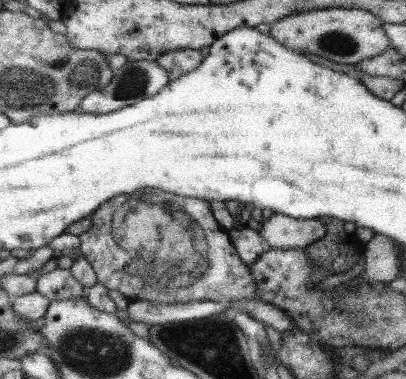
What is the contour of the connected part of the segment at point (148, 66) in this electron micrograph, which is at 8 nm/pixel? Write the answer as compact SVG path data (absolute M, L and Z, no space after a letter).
M138 60L127 61L121 68L117 69L115 76L109 84L97 91L90 92L82 100L82 104L75 112L87 112L93 114L108 114L139 103L139 100L155 96L161 89L169 84L169 75L165 68L161 67L157 61Z

